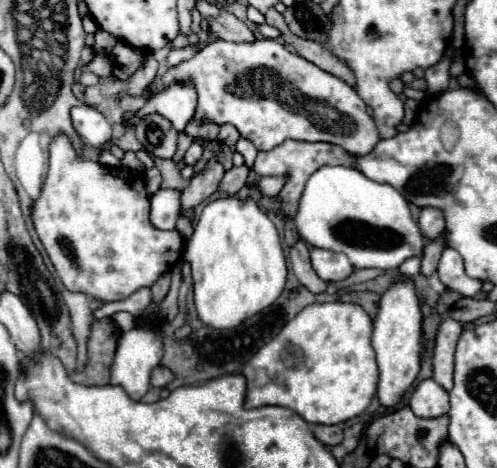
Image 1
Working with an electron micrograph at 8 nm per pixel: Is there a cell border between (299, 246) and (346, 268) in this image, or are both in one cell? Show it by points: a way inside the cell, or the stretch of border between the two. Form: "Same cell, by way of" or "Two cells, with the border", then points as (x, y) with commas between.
Two cells, with the border (310, 247), (309, 260), (312, 262), (314, 271), (316, 271), (320, 279), (328, 282)

